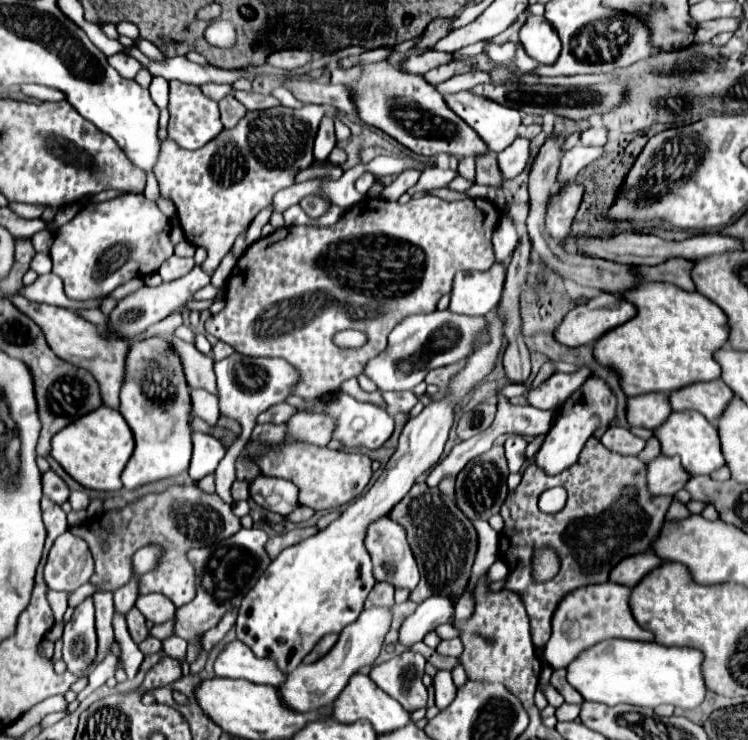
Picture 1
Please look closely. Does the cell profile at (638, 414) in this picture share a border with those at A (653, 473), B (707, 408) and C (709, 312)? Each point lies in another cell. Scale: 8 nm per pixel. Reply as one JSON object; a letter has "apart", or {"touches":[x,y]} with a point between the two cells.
{"A":"apart","B":{"touches":[670,403]},"C":{"touches":[649,394]}}

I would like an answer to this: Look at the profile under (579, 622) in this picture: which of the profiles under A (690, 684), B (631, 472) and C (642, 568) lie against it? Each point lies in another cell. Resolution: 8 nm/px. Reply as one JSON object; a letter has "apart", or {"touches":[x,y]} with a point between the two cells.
{"A":{"touches":[606,640]},"B":{"touches":[559,606]},"C":{"touches":[621,584]}}

